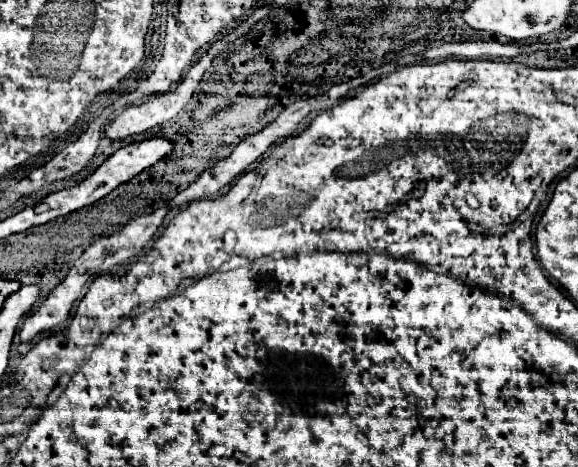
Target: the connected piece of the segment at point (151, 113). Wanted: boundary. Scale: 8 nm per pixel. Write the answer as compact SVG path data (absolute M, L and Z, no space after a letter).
M193 64L189 68L189 72L185 74L185 78L181 80L181 84L177 84L171 92L167 92L163 96L155 96L153 100L149 100L145 104L131 106L123 114L119 114L105 128L107 138L114 141L124 140L171 120L191 100L201 76L203 76L203 66Z

